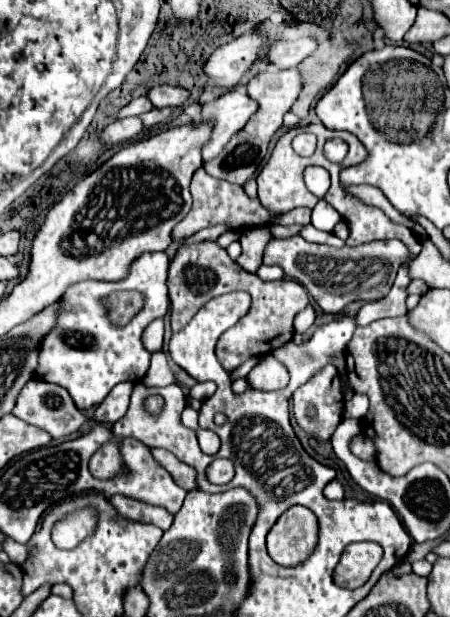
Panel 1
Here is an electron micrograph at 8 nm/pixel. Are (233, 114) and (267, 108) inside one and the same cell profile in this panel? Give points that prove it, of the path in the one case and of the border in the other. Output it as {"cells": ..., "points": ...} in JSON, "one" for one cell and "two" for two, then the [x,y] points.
{"cells":"two","points":[[228,141],[246,126],[246,123],[252,118],[253,114],[256,114],[256,109],[258,109],[257,103],[250,99],[248,95]]}

